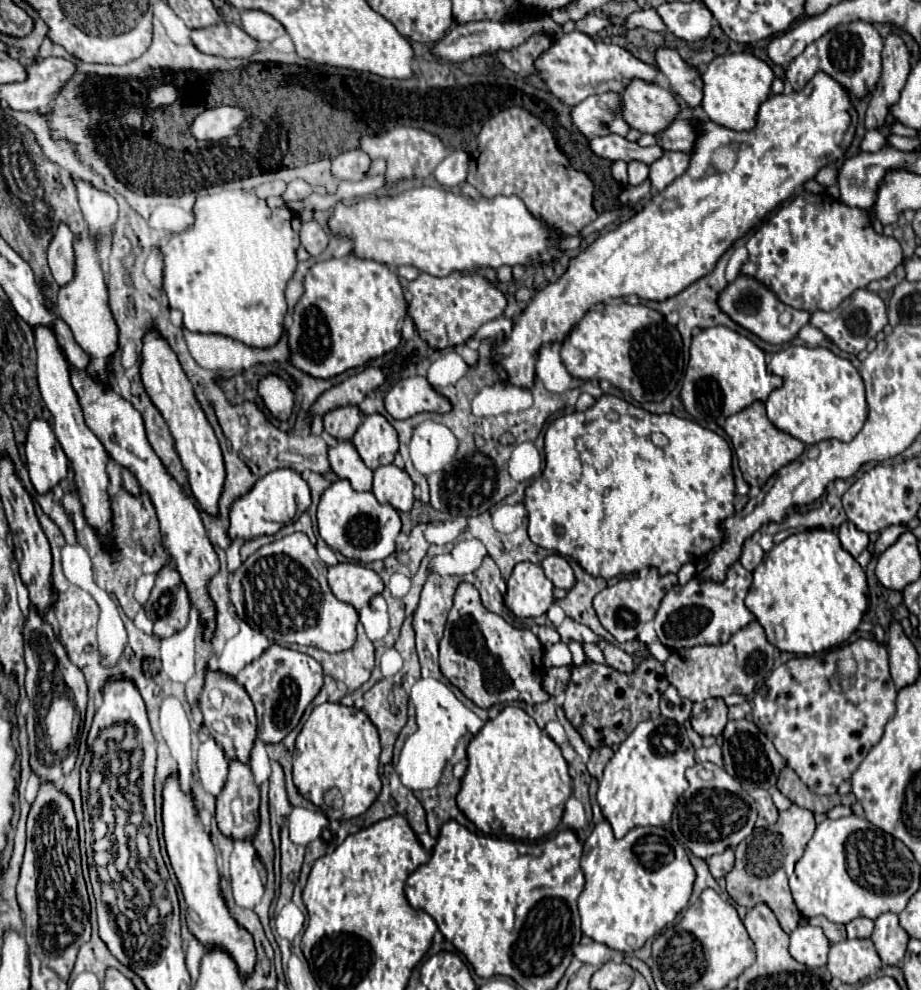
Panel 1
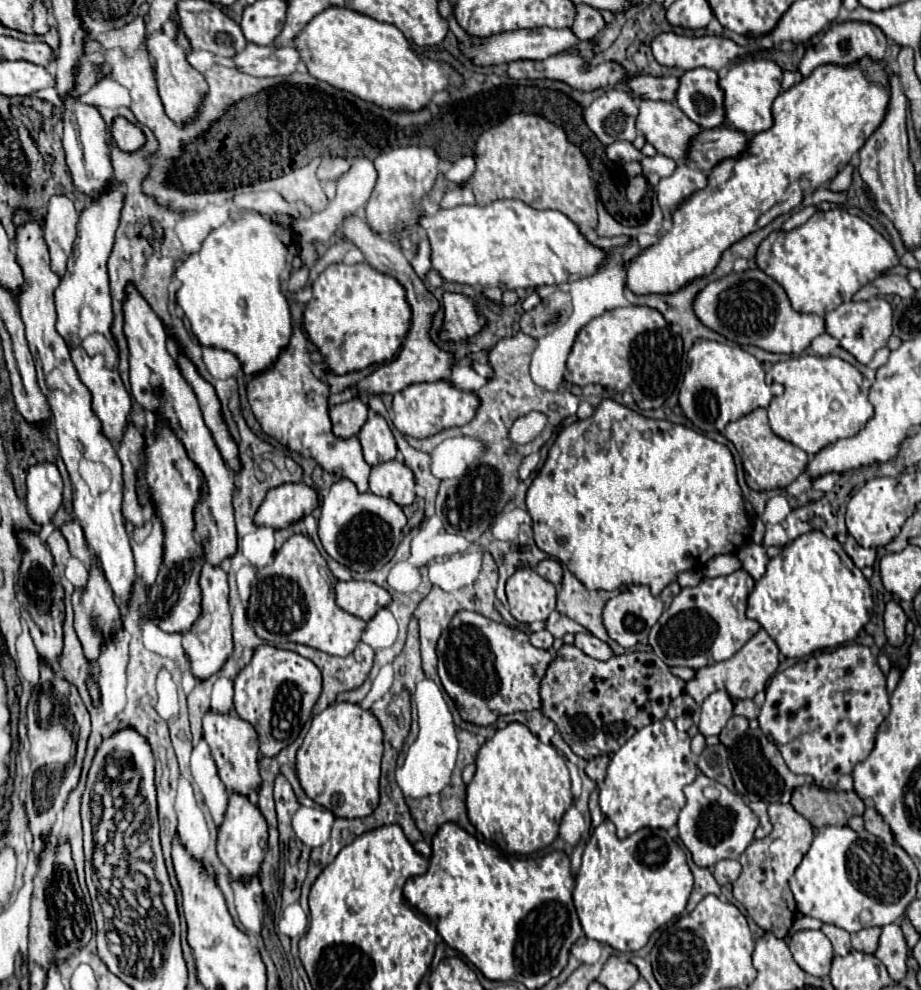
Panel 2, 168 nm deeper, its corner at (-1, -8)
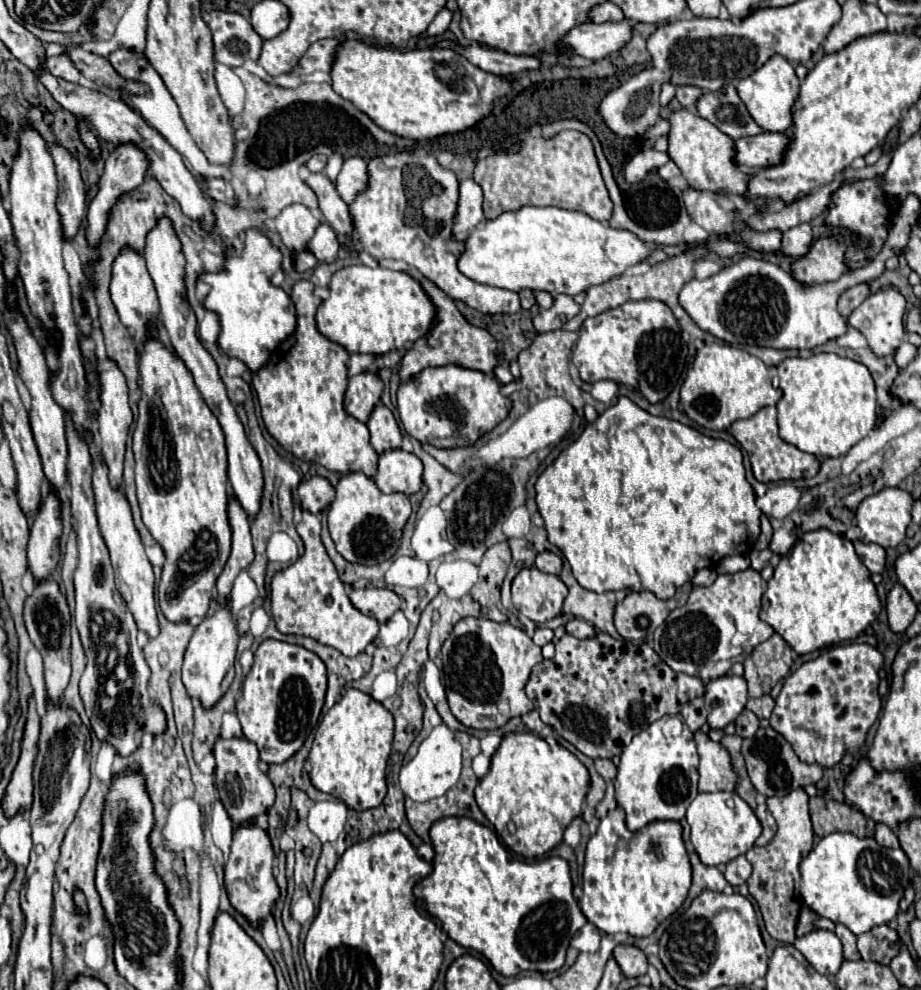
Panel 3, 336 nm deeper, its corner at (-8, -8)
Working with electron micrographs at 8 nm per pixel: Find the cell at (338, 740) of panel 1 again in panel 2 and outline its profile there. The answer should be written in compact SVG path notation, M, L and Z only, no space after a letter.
M332 703L322 713L312 719L312 727L304 737L302 747L296 757L296 773L302 789L318 805L326 807L340 819L360 819L372 815L378 807L378 779L380 779L380 759L382 759L382 729L378 719L354 703Z

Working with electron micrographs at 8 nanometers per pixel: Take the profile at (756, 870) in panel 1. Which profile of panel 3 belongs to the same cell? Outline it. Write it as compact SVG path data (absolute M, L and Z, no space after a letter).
M799 787L797 791L791 791L785 797L769 797L765 803L777 821L777 833L769 845L753 847L747 851L745 857L753 865L753 873L747 879L747 885L749 885L749 893L759 903L769 935L781 943L793 943L797 917L803 905L795 875L799 871L799 863L803 855L807 855L813 847L813 829L811 829L809 807L807 807L809 795L805 795L805 791Z

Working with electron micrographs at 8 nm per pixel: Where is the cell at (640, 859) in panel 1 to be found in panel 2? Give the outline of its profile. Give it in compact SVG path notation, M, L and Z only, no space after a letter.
M612 821L594 829L576 875L574 907L584 935L616 951L640 951L650 935L678 917L694 885L686 853L664 829L640 829L626 839L616 837Z

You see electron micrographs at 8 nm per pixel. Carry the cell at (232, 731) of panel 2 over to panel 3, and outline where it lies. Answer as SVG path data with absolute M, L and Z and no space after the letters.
M219 739L215 743L213 755L217 759L215 767L215 787L219 799L233 821L233 827L253 825L261 813L265 813L275 803L275 789L269 777L259 769L259 751L247 739Z

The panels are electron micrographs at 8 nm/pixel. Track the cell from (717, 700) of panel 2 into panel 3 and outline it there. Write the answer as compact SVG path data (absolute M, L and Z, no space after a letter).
M725 675L715 681L707 683L705 689L705 707L709 711L709 727L723 729L725 725L733 723L737 715L745 709L749 695L747 695L747 681L745 677Z

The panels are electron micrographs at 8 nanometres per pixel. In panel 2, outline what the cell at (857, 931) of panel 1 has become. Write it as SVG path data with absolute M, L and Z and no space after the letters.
M868 927L858 933L852 933L852 947L856 951L864 953L874 953L878 947L878 937L880 937L880 927Z

